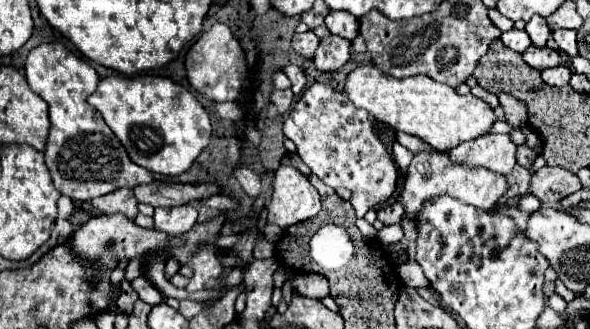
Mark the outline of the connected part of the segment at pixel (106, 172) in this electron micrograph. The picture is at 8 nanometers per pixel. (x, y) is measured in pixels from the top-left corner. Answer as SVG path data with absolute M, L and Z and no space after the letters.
M59 42L41 44L33 48L25 60L25 78L31 90L49 104L51 128L45 144L45 164L61 194L71 200L91 200L119 188L133 190L139 184L153 182L153 174L129 160L103 116L87 104L87 96L95 92L99 76L83 58Z

